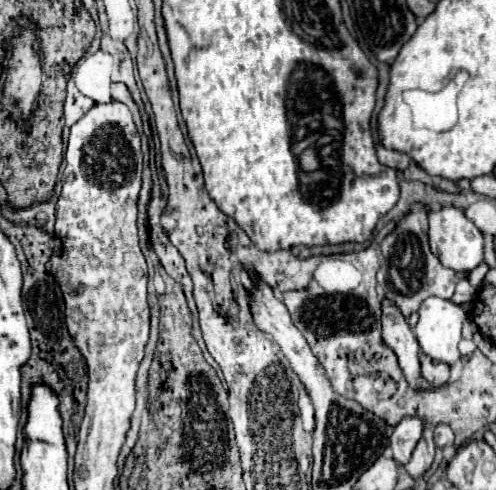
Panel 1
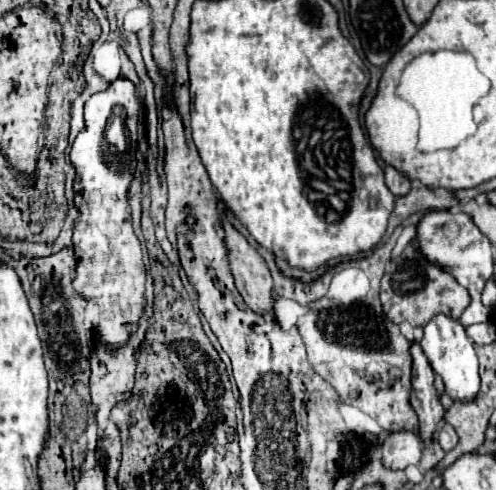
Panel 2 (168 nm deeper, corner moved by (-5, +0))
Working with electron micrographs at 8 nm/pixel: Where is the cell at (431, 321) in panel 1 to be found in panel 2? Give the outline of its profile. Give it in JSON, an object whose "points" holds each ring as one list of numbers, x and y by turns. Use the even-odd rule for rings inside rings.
{"points":[[437,313,437,317,431,317,431,321,425,325,425,335,421,341,421,347,433,367,435,373,439,373,445,381,445,393,451,399,457,401,469,401,479,391,479,373,477,373,477,355,473,349,473,341,467,337,465,327,459,321,453,321,453,317,445,317,445,313]]}

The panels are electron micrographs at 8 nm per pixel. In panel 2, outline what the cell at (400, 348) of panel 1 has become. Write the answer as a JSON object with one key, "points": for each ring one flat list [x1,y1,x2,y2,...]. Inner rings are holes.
{"points":[[411,341,411,357,413,357,413,369,411,369,411,381,413,381,413,391,411,391,411,405,419,415,421,427,419,427,419,437,421,441,431,441,435,427,445,415,445,409,439,401,439,395,433,385,433,369,429,365,429,359,425,357,421,345,417,341]]}

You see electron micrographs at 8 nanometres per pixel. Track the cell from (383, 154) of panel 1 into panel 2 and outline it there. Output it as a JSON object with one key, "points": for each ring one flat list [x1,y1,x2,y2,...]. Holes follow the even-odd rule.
{"points":[[391,165,385,167,385,183,395,195,405,195,411,189,411,181]]}

